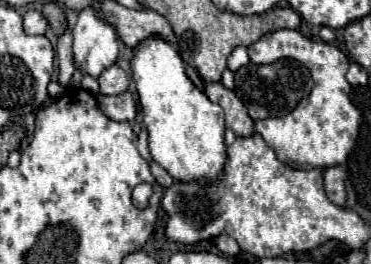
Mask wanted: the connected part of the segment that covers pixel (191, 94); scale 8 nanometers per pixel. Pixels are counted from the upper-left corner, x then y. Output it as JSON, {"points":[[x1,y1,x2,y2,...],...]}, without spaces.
{"points":[[153,34,135,46,131,60,135,90,149,134,151,158,161,164,175,180,189,182,199,178,215,180,223,170,227,146,223,142,223,108,211,102,185,74,185,64,175,46]]}

